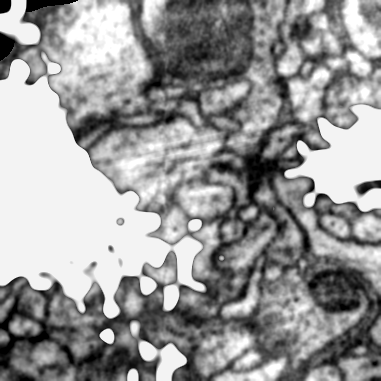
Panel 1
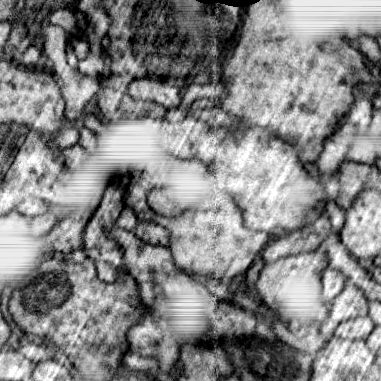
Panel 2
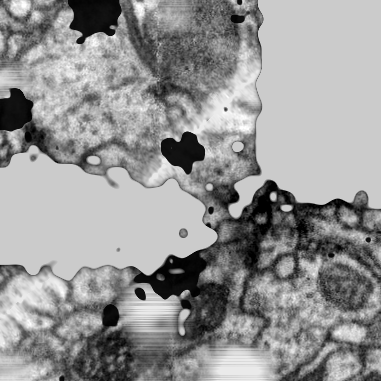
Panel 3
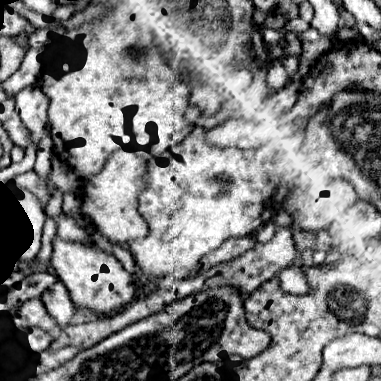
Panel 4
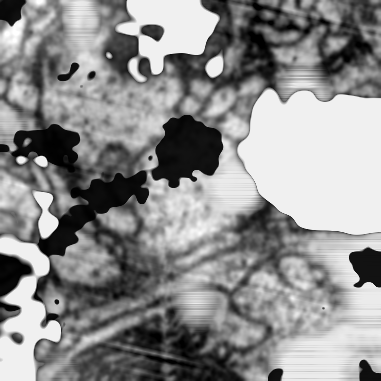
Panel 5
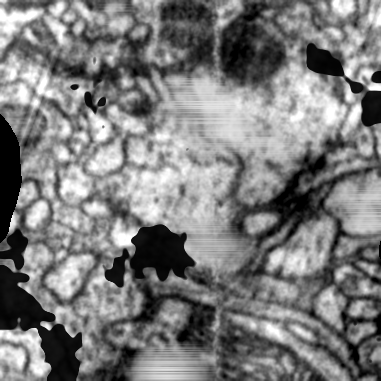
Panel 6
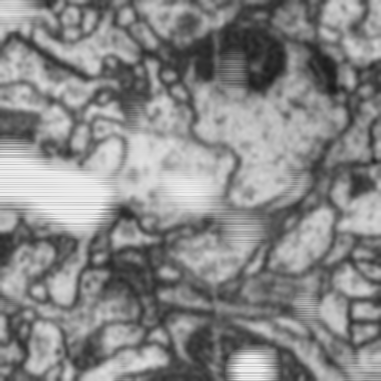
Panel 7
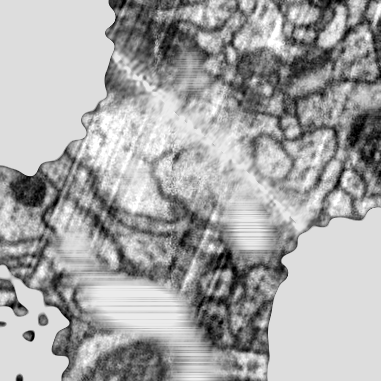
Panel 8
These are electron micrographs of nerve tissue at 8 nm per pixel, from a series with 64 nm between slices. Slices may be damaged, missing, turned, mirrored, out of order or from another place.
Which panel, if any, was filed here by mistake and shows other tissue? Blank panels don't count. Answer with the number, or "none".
none

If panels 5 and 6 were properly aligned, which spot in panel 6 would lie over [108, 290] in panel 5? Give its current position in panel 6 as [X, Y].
[272, 290]

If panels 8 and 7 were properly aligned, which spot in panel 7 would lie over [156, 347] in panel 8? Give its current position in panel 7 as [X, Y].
[230, 342]

